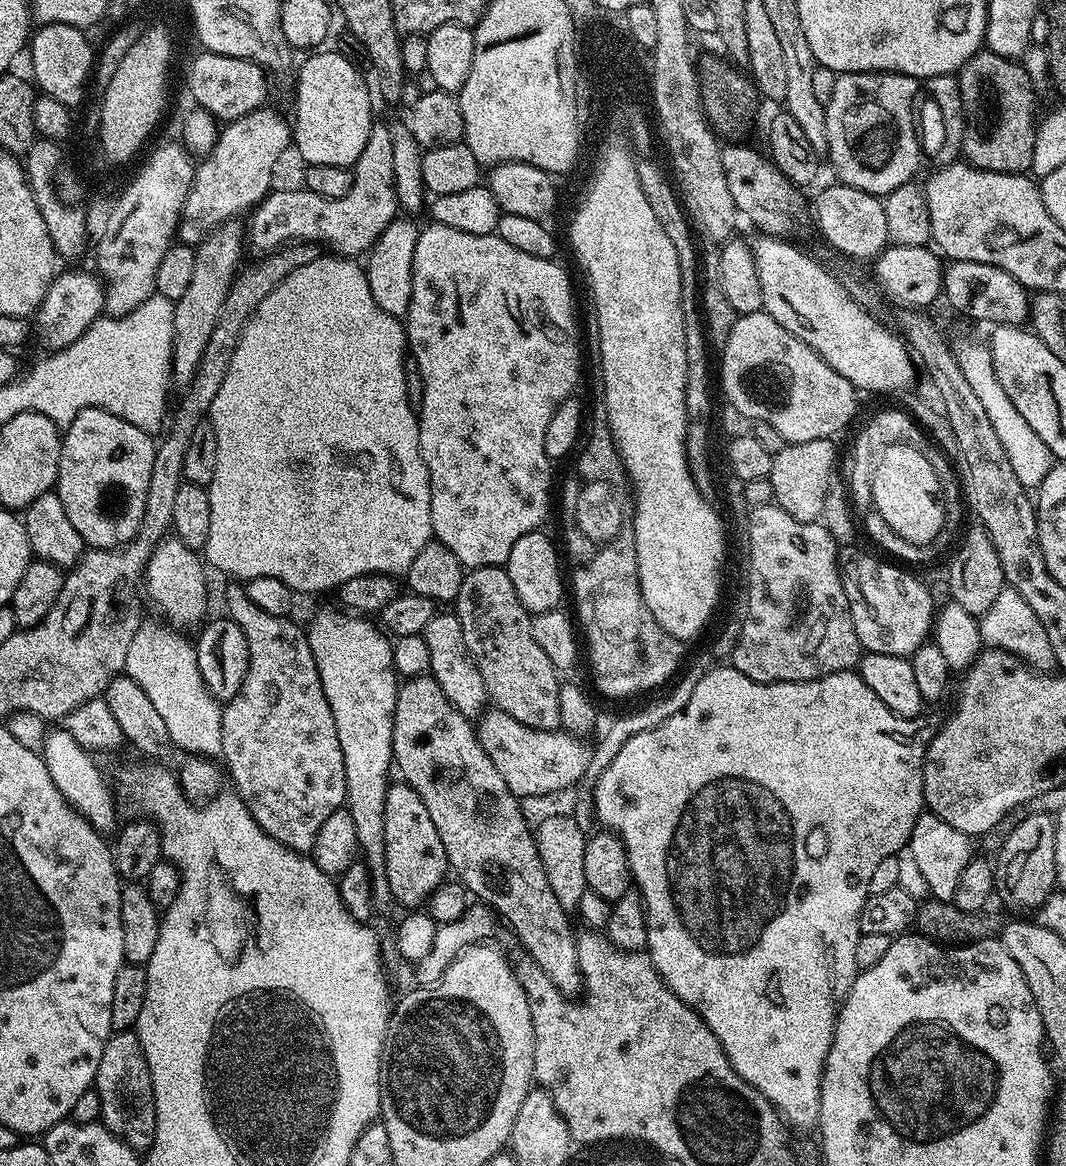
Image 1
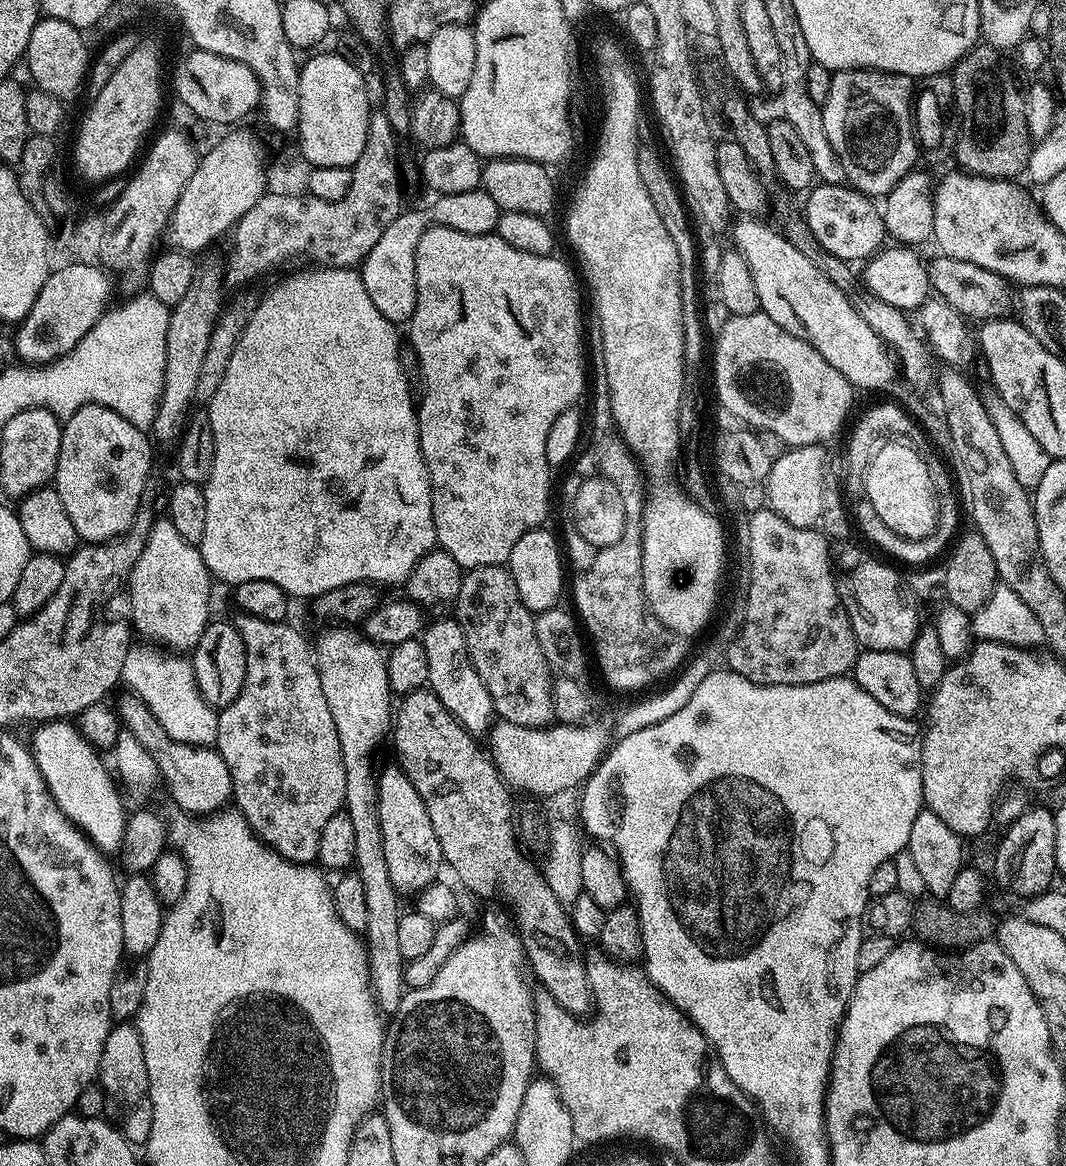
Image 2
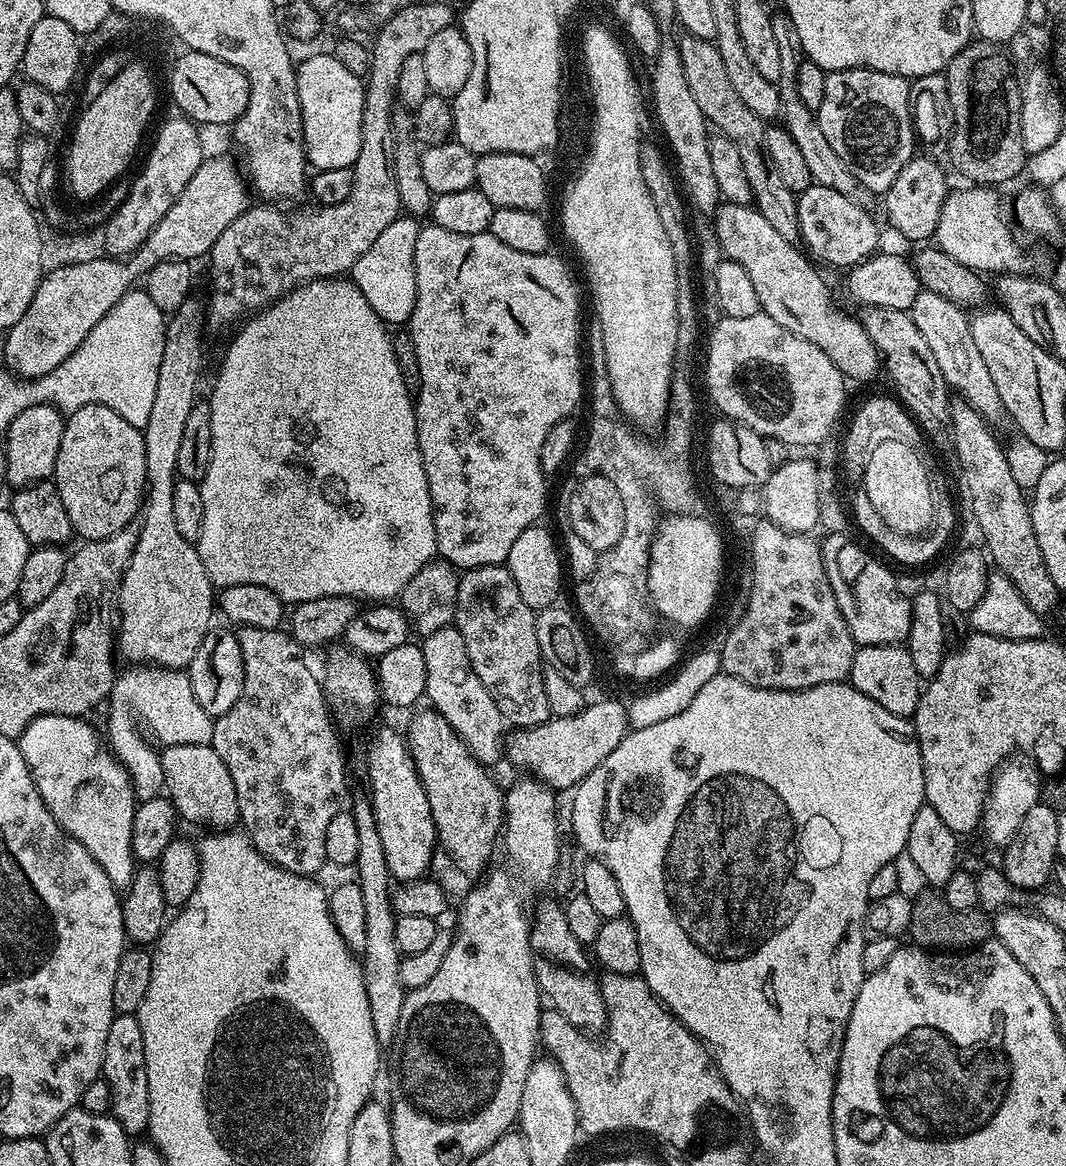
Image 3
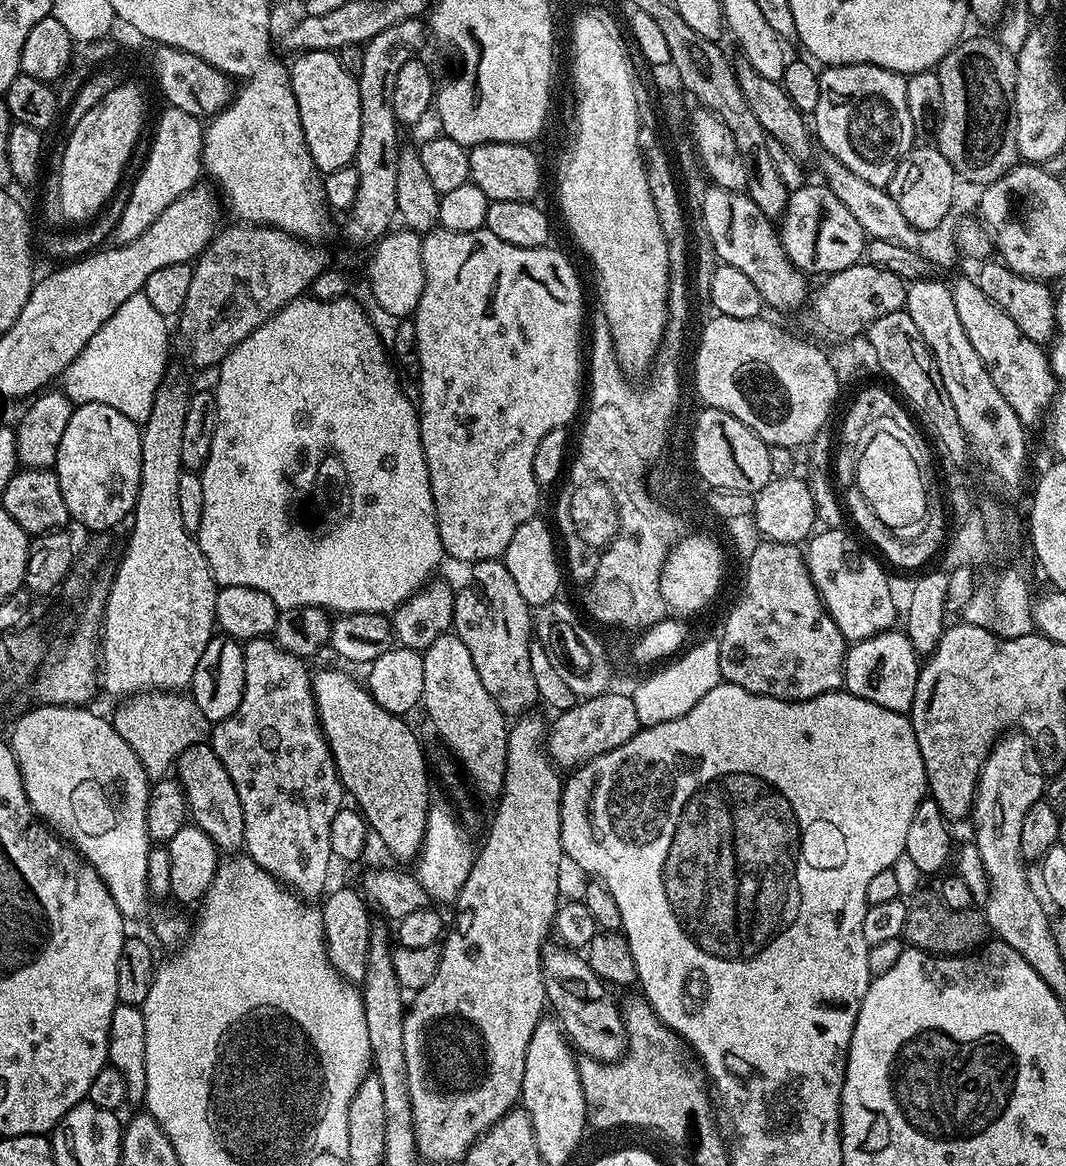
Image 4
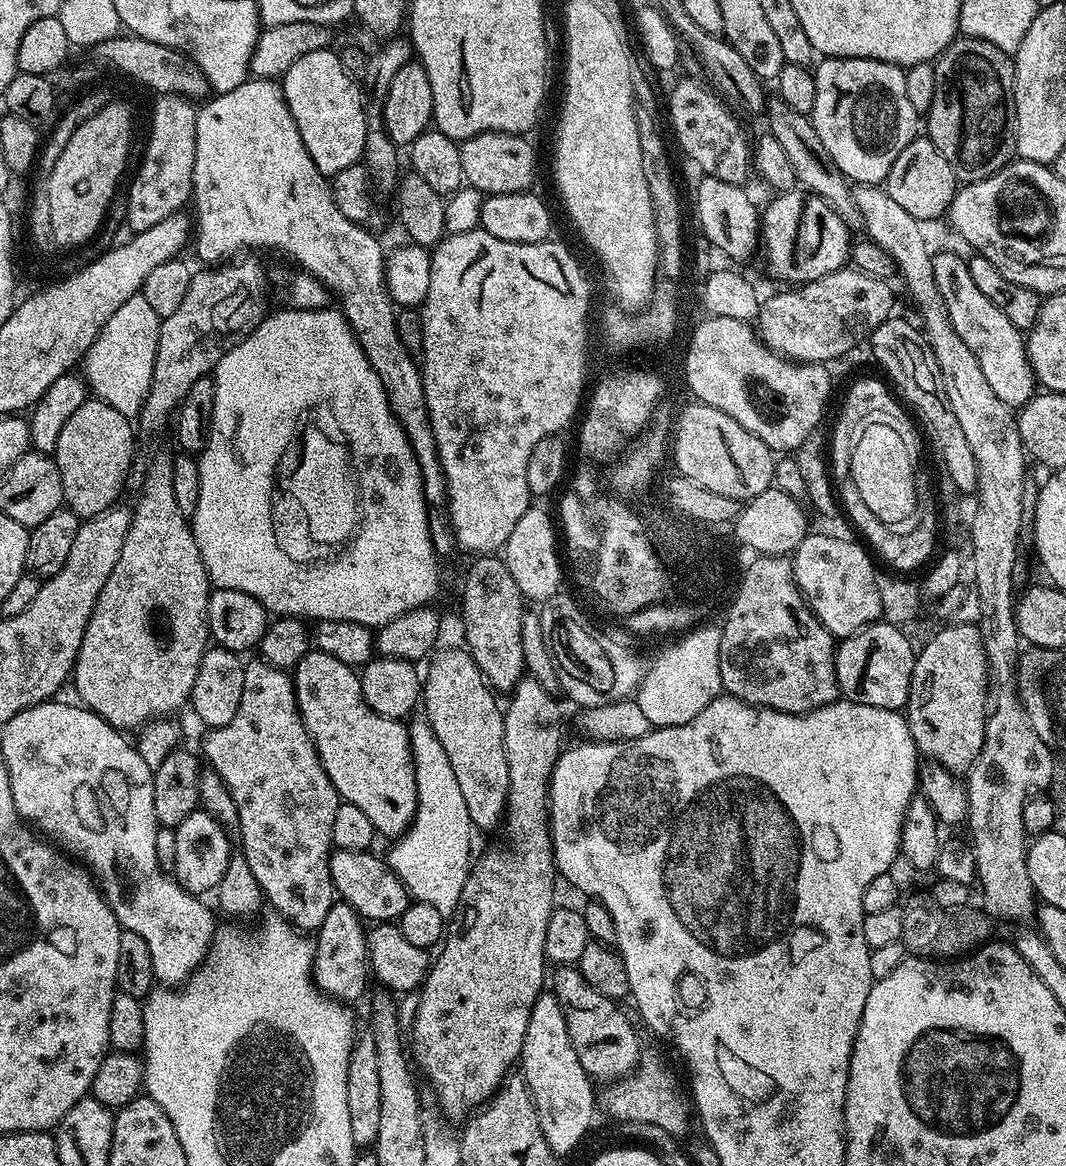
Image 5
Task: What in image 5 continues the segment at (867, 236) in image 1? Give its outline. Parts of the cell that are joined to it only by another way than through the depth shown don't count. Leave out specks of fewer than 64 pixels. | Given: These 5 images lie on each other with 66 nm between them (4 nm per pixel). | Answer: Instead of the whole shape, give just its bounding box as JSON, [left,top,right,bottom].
[762,190,854,282]

